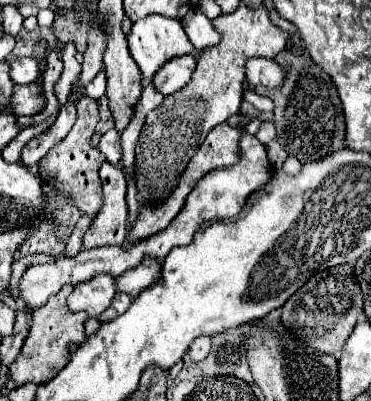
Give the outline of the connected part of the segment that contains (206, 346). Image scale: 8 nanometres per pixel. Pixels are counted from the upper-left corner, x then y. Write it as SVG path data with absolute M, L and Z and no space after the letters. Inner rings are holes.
M200 337L192 343L192 347L188 349L188 357L190 361L204 361L210 353L210 337Z

